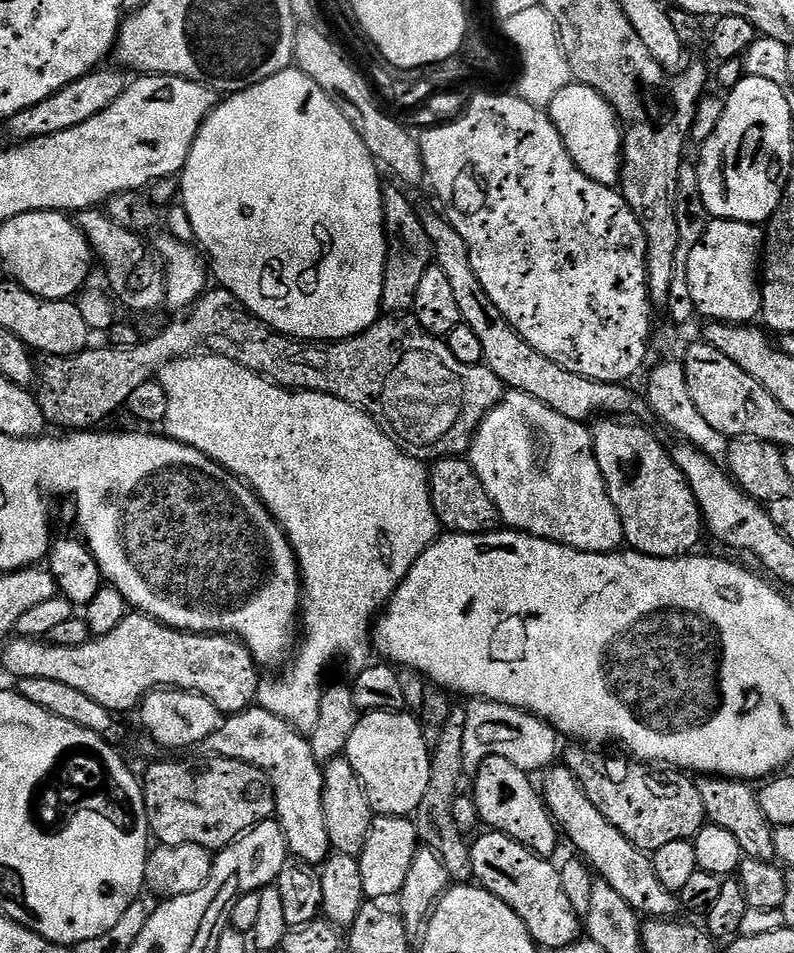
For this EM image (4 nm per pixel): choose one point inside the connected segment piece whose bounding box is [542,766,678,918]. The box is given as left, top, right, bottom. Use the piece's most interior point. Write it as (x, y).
(607, 852)

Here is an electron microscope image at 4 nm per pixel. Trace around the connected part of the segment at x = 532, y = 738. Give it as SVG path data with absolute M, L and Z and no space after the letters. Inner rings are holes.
M497 707L496 720L463 721L465 765L479 766L485 760L505 760L518 770L529 774L539 773L553 767L552 759L556 756L556 740L558 736L549 725L539 721L519 708ZM540 768L540 769L539 769Z

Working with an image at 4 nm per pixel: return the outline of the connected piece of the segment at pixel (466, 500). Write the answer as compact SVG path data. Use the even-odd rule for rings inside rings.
M440 458L435 463L437 464L430 468L426 485L432 513L436 516L439 527L445 533L462 536L479 536L482 532L493 531L498 524L496 508L484 492L467 459Z

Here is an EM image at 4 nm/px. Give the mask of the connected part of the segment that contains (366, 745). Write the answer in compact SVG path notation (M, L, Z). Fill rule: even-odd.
M390 711L361 715L350 734L346 759L377 817L411 817L426 791L430 752L419 739L412 737L413 732L413 721L407 715Z

